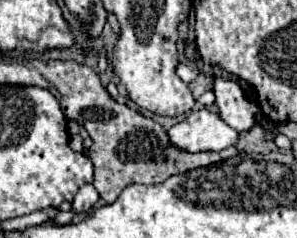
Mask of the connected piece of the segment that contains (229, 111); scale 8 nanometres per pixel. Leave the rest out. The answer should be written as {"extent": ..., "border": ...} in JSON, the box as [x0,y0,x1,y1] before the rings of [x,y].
{"extent":[213,79,259,131],"border":[[[215,79],[213,91],[217,97],[215,103],[219,107],[219,115],[229,127],[235,131],[247,131],[255,125],[253,115],[259,111],[259,107],[247,101],[243,89],[235,79]]]}

